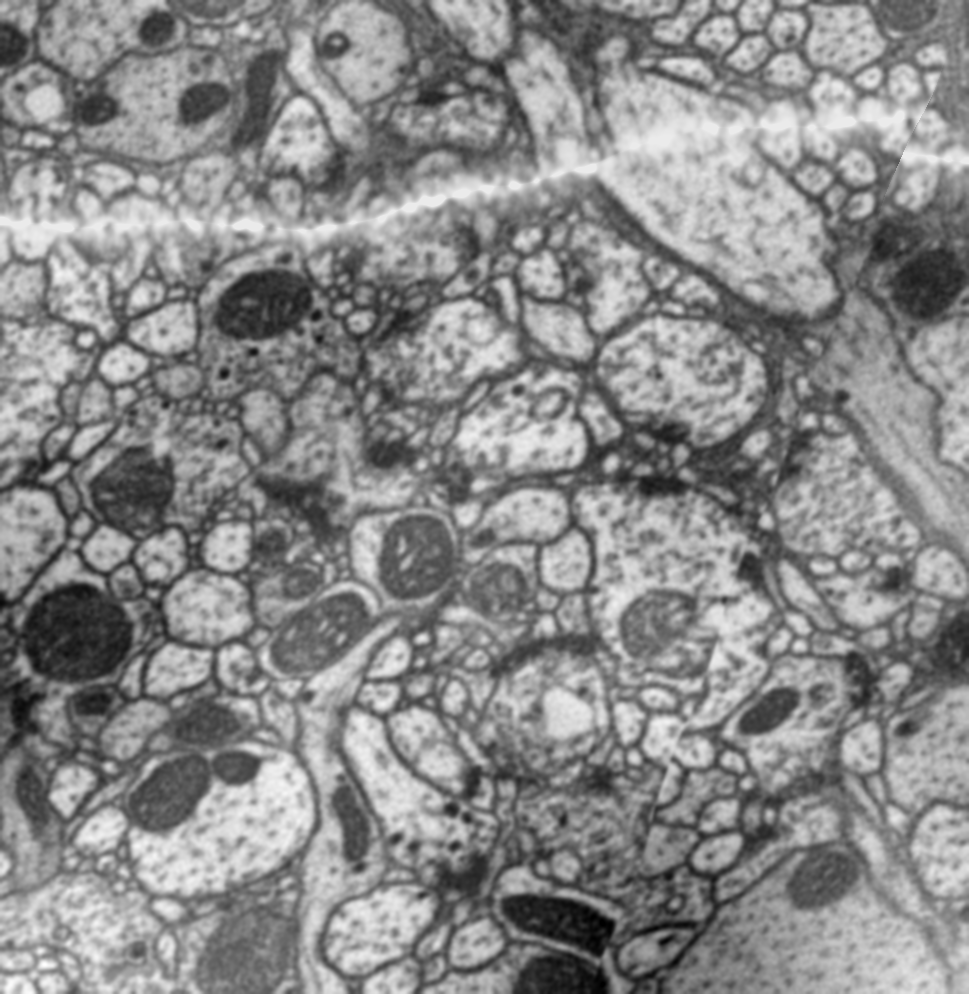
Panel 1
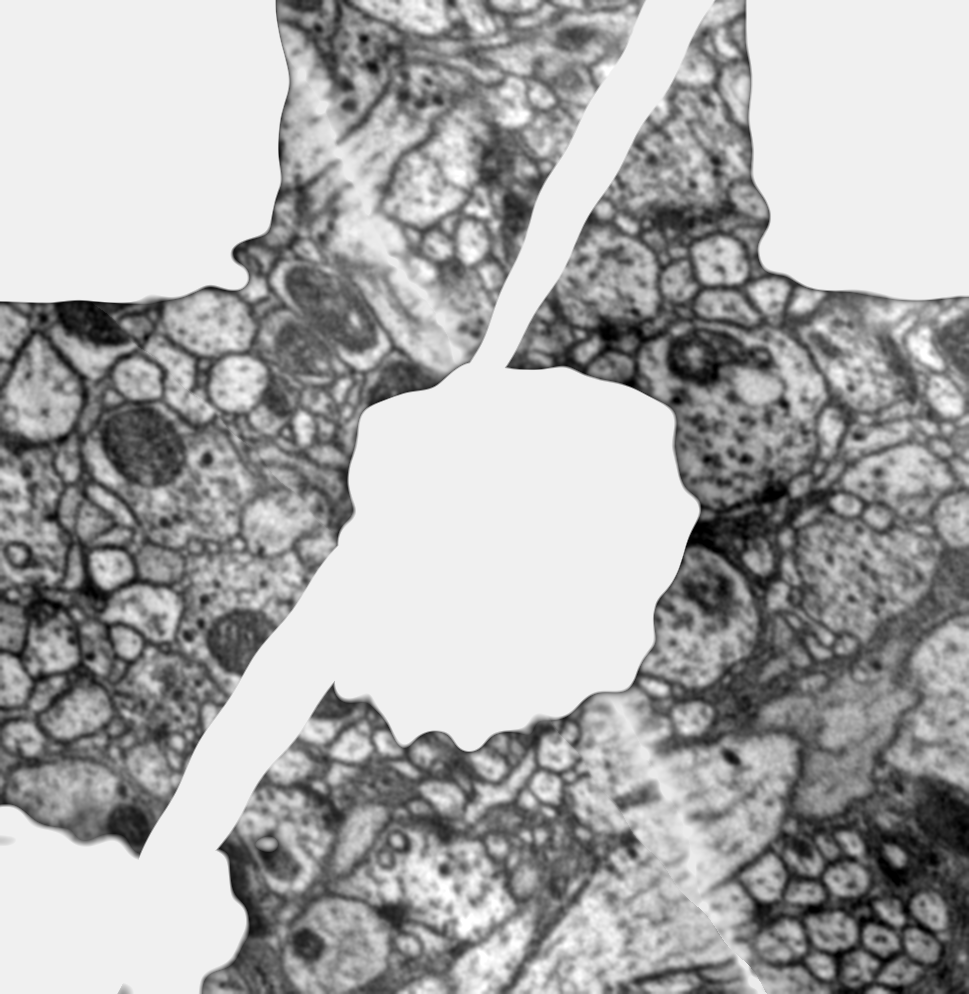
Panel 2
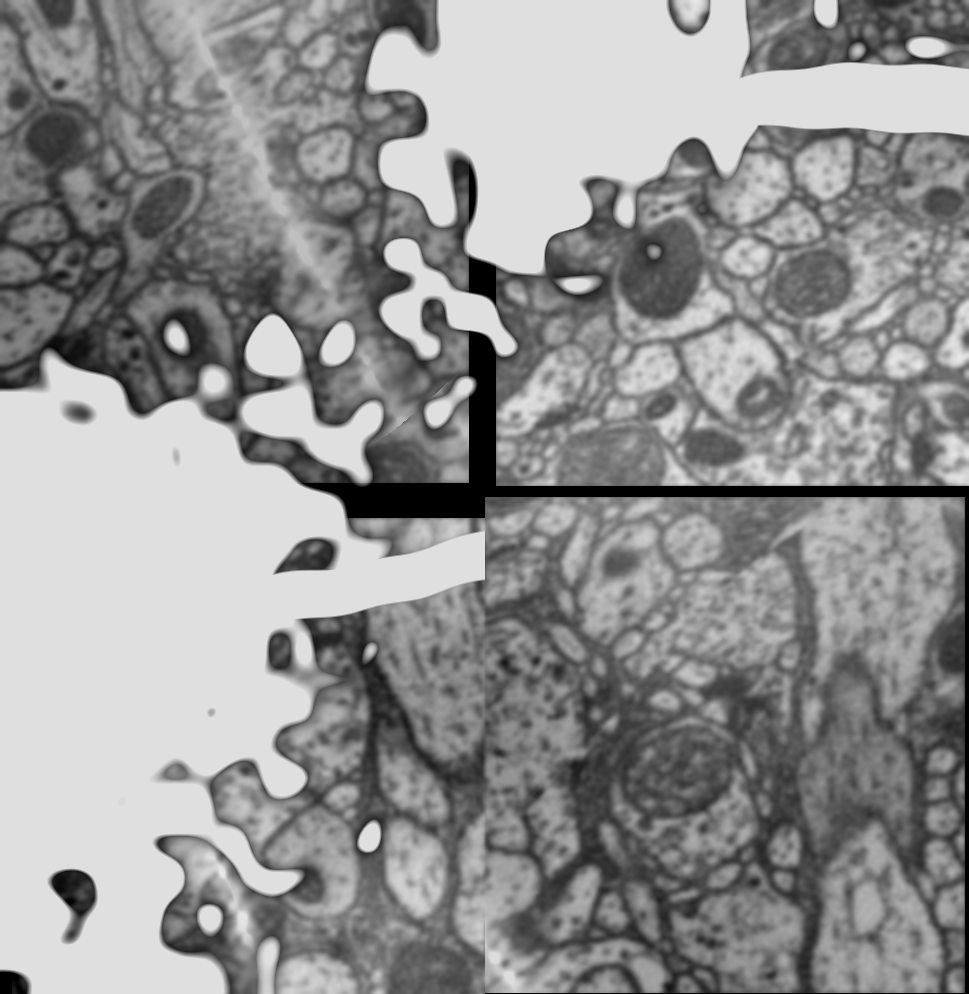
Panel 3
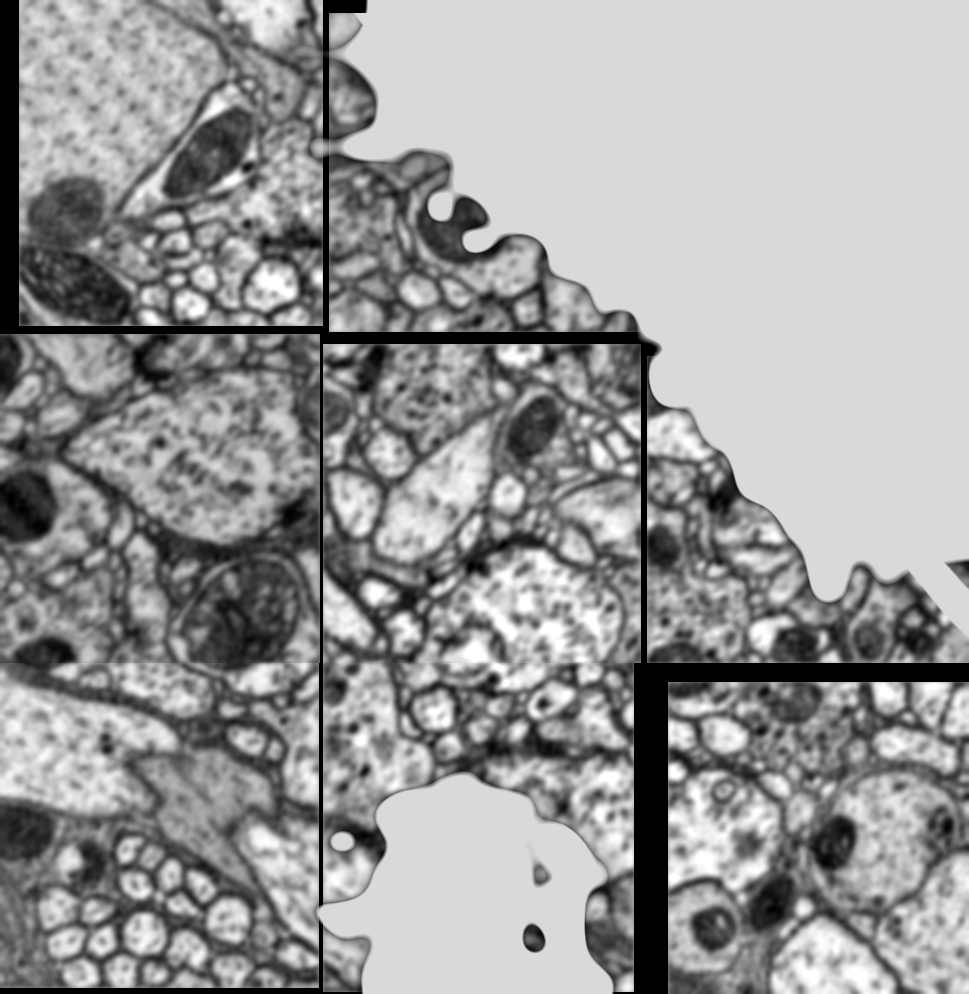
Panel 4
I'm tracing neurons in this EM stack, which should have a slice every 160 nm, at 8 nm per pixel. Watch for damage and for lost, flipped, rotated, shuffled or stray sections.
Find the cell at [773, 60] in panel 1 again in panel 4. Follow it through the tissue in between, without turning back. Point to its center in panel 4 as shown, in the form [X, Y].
[230, 972]

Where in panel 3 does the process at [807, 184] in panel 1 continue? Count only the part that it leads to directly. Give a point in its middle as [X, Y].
[944, 819]

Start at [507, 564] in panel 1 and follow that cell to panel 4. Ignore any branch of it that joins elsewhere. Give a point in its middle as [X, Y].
[390, 454]

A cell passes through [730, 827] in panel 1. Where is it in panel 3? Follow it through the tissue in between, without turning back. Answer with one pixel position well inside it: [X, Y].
[343, 75]

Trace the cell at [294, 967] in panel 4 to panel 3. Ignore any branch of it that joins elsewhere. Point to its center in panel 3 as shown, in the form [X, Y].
[956, 979]

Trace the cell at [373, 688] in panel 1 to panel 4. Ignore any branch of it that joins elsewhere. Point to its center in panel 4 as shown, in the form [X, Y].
[526, 310]

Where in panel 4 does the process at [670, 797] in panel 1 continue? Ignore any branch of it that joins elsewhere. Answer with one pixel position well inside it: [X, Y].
[274, 284]

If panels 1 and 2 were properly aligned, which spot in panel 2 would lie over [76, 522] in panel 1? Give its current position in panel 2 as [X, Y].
[94, 400]

